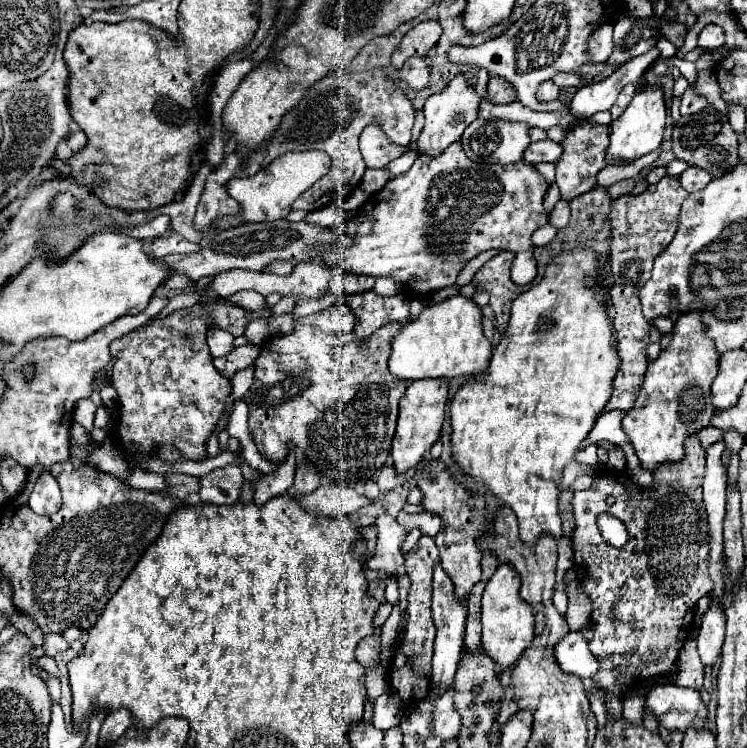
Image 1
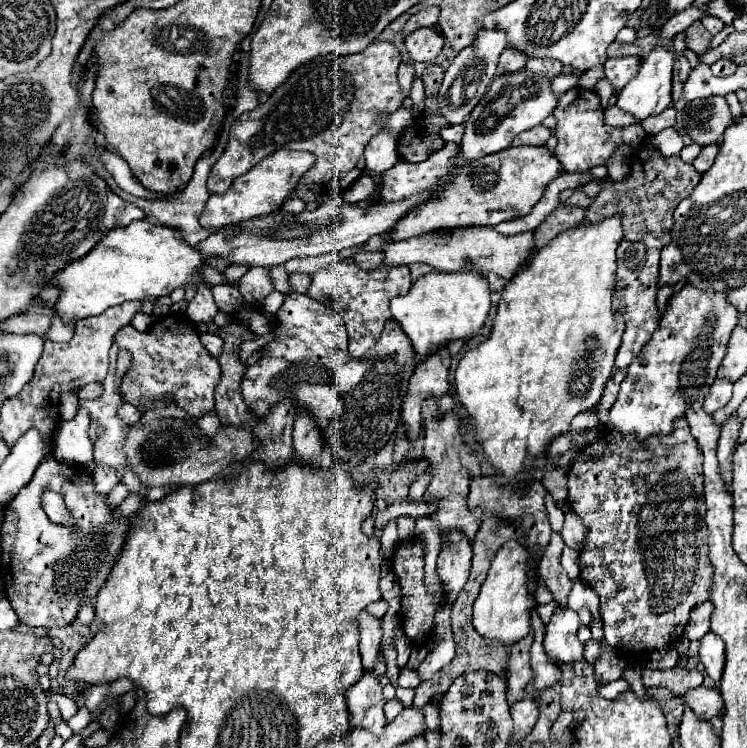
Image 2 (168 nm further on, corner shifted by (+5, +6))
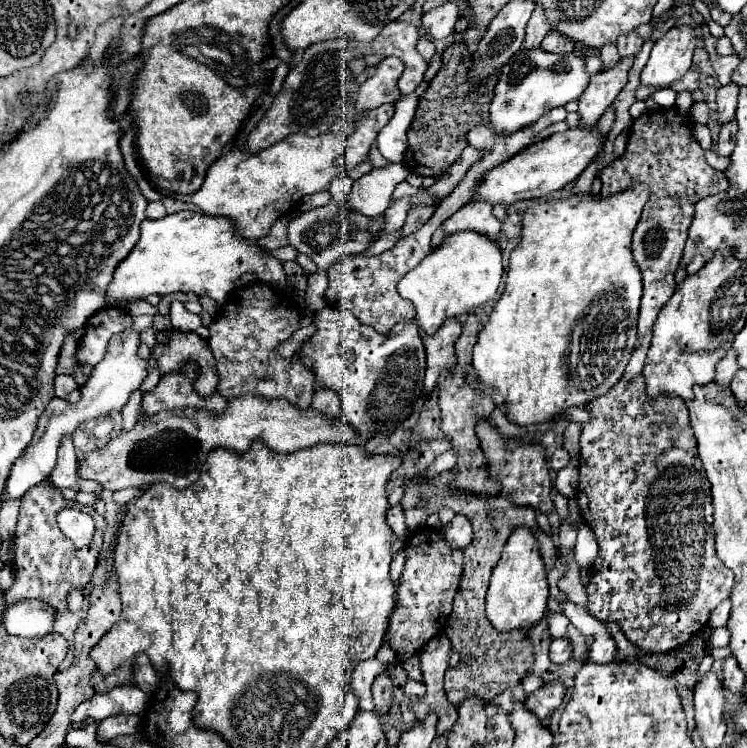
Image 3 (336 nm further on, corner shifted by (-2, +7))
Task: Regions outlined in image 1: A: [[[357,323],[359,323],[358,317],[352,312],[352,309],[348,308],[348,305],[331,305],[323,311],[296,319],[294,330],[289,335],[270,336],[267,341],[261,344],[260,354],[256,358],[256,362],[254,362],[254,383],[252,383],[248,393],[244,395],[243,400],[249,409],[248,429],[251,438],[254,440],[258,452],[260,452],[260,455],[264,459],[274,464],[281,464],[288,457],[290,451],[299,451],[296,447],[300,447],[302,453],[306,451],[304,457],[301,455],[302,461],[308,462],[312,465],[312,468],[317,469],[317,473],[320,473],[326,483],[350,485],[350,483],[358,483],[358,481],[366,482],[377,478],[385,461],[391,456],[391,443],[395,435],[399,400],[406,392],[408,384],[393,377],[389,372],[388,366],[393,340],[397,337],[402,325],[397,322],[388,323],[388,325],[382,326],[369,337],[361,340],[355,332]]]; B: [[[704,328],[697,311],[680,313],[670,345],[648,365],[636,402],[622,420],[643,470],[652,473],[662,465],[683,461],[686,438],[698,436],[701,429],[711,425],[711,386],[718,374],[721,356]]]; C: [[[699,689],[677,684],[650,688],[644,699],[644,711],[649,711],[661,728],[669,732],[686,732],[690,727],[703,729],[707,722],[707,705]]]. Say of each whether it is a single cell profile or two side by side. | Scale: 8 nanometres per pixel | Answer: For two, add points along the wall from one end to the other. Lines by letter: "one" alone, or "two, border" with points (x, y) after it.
A: one
B: one
C: one

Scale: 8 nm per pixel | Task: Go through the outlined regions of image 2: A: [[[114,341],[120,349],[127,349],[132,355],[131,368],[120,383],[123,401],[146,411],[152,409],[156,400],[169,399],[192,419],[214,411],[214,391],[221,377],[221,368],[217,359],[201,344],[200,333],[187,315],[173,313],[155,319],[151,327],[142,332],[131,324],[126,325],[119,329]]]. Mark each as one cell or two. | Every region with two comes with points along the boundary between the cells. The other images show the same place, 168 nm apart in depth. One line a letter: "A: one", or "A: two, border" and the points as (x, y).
A: one

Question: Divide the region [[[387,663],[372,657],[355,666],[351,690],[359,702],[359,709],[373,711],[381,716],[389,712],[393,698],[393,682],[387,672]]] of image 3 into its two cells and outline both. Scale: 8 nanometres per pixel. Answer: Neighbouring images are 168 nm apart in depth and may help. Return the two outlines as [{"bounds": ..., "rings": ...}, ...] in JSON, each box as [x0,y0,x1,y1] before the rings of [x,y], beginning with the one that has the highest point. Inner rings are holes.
[{"bounds":[351,657,387,711],"rings":[[[372,657],[355,666],[351,679],[351,690],[359,702],[359,709],[373,711],[371,686],[377,677],[387,673],[387,663],[377,657]]]},{"bounds":[371,673,393,716],"rings":[[[389,673],[382,674],[377,677],[376,681],[371,686],[371,698],[373,700],[373,712],[381,716],[389,712],[393,698],[393,682],[389,678]]]}]

